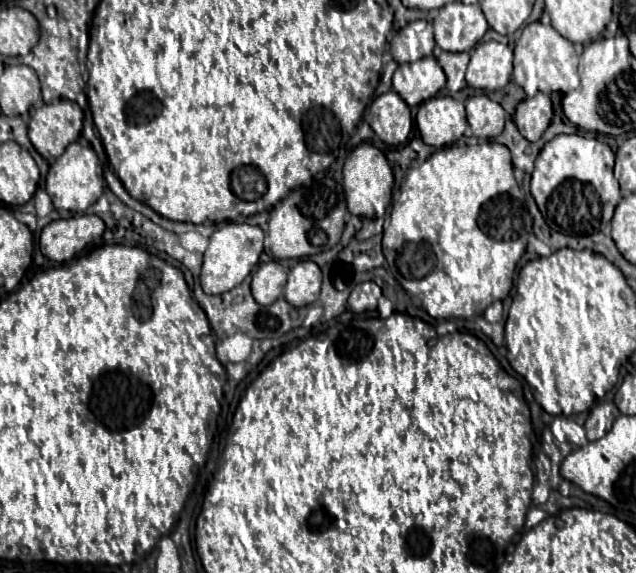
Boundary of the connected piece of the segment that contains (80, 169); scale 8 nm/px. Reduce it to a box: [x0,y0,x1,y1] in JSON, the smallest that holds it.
[47,143,105,213]

